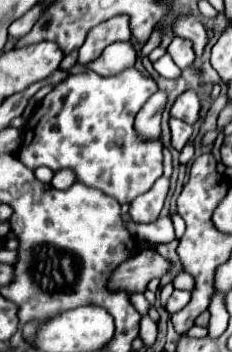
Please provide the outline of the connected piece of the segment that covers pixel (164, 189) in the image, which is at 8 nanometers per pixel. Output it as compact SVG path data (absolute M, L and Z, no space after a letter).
M160 178L148 192L140 194L130 208L130 218L136 224L150 224L154 220L158 220L162 208L164 208L164 200L168 194L168 178Z

